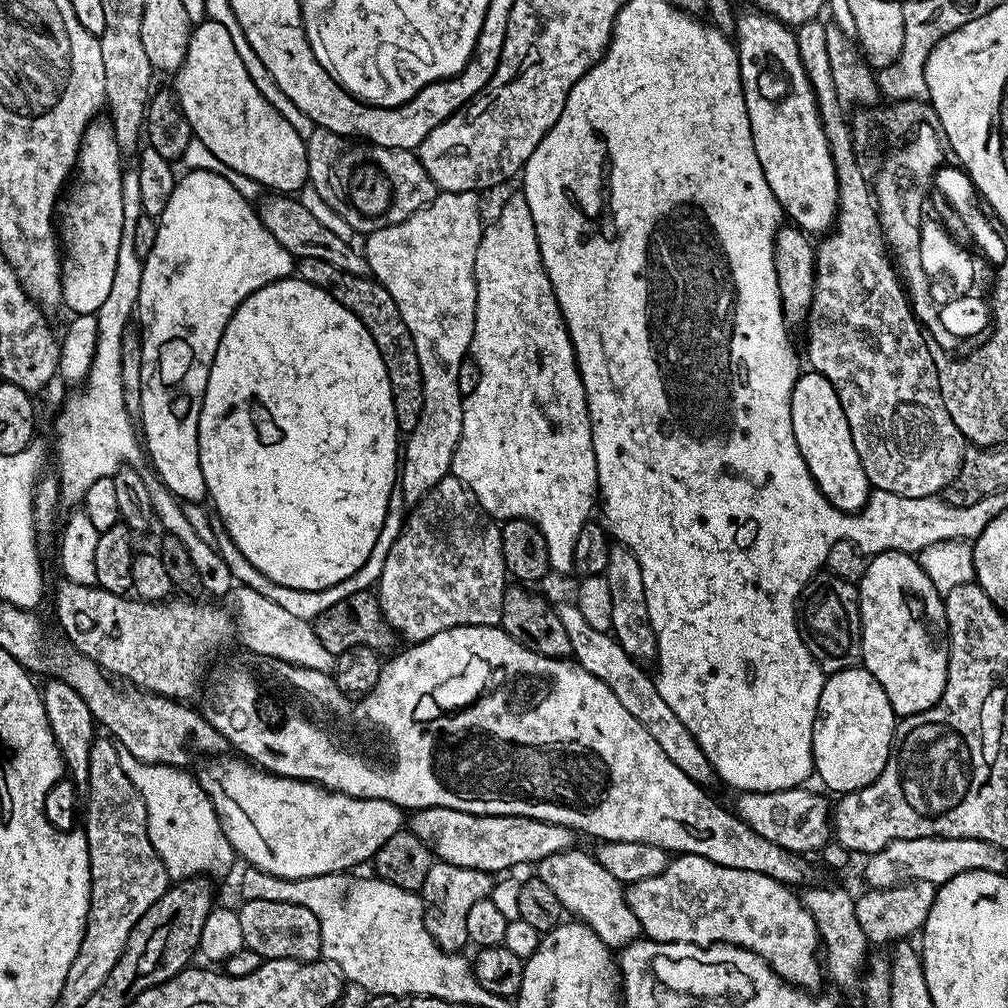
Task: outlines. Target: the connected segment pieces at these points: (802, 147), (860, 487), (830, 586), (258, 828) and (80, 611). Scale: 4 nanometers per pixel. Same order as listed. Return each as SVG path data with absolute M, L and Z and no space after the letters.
M741 11L737 15L734 43L758 162L774 198L778 198L783 215L787 219L789 216L792 219L789 221L805 234L827 233L838 219L840 187L836 181L836 164L832 161L832 150L828 146L820 111L816 108L816 95L812 93L806 70L802 66L802 58L798 54L796 33L789 25L775 20L766 12L751 11Z
M811 370L805 372L805 376L803 373L796 377L790 406L798 450L820 493L832 503L837 513L859 512L868 500L870 485L866 470L862 470L858 450L854 450L854 438L850 434L842 402L838 402L838 394L826 376Z
M824 570L809 580L798 601L800 636L825 674L857 667L862 660L860 593L857 585Z
M221 754L208 759L199 765L198 779L202 790L212 800L214 810L220 819L222 830L226 834L226 838L230 842L233 853L237 857L240 856L245 860L245 865L262 870L266 874L274 874L278 878L286 878L287 880L305 880L306 878L314 878L315 876L325 876L331 872L347 873L347 868L356 868L359 864L364 864L375 857L376 851L382 846L382 842L386 842L386 838L394 838L394 834L398 834L405 827L406 816L397 804L391 804L385 800L363 800L357 796L348 796L345 792L338 792L320 787L319 784L311 784L308 780L295 780L289 776L276 776L273 772L265 772L263 768L241 758L236 754Z
M67 578L61 581L56 588L56 618L61 630L68 635L67 643L86 654L86 658L93 660L109 676L119 678L133 688L155 692L158 696L169 696L177 702L191 701L191 696L200 688L208 656L234 640L234 620L223 607L220 609L212 604L196 604L200 602L192 598L157 602L133 598L131 595L119 596L99 586L79 584Z

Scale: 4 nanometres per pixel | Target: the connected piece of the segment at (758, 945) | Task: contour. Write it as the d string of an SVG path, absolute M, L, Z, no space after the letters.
M676 854L669 859L666 870L662 870L662 874L654 874L654 878L642 878L642 882L634 882L627 885L624 897L630 906L630 910L634 910L634 918L638 918L641 933L649 940L657 940L663 944L703 944L705 946L710 944L733 944L758 954L787 984L795 984L796 987L805 990L816 990L819 989L816 987L820 984L820 976L822 980L822 956L820 953L822 945L820 943L820 935L810 910L804 908L803 899L799 895L795 896L792 892L795 891L789 885L778 882L766 874L758 874L754 870L734 870L730 866L718 866L701 856Z

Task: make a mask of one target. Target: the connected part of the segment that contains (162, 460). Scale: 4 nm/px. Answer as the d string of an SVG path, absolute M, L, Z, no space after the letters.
M193 168L185 171L185 176L181 175L176 181L174 190L170 194L170 198L166 202L164 209L160 211L158 223L156 225L156 241L148 255L143 257L144 269L142 270L142 286L138 294L138 317L140 316L140 324L144 327L140 337L141 344L141 402L138 411L138 420L144 423L142 426L142 443L146 449L147 459L150 461L151 467L157 476L160 477L169 491L176 496L180 502L200 502L205 499L206 489L204 487L204 479L202 478L202 470L200 469L200 459L198 458L198 418L200 411L204 405L204 391L208 385L208 375L212 369L214 362L214 354L216 353L216 344L168 344L168 336L172 340L180 340L183 336L191 334L195 328L205 328L206 331L219 334L223 332L224 327L232 321L232 315L236 313L240 303L250 294L254 294L262 286L272 284L276 280L287 280L293 275L292 264L294 257L285 250L278 242L278 238L274 238L274 234L270 234L270 230L266 230L266 226L260 221L257 209L248 205L248 200L227 180L227 175L219 172L207 172L201 168Z

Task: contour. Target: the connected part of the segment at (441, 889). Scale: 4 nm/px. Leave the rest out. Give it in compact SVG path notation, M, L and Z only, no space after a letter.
M443 862L433 863L430 874L426 874L426 882L422 889L424 921L426 930L442 950L460 952L463 944L469 943L466 934L466 914L470 914L470 906L474 906L474 902L491 897L493 883L494 876L491 872Z

